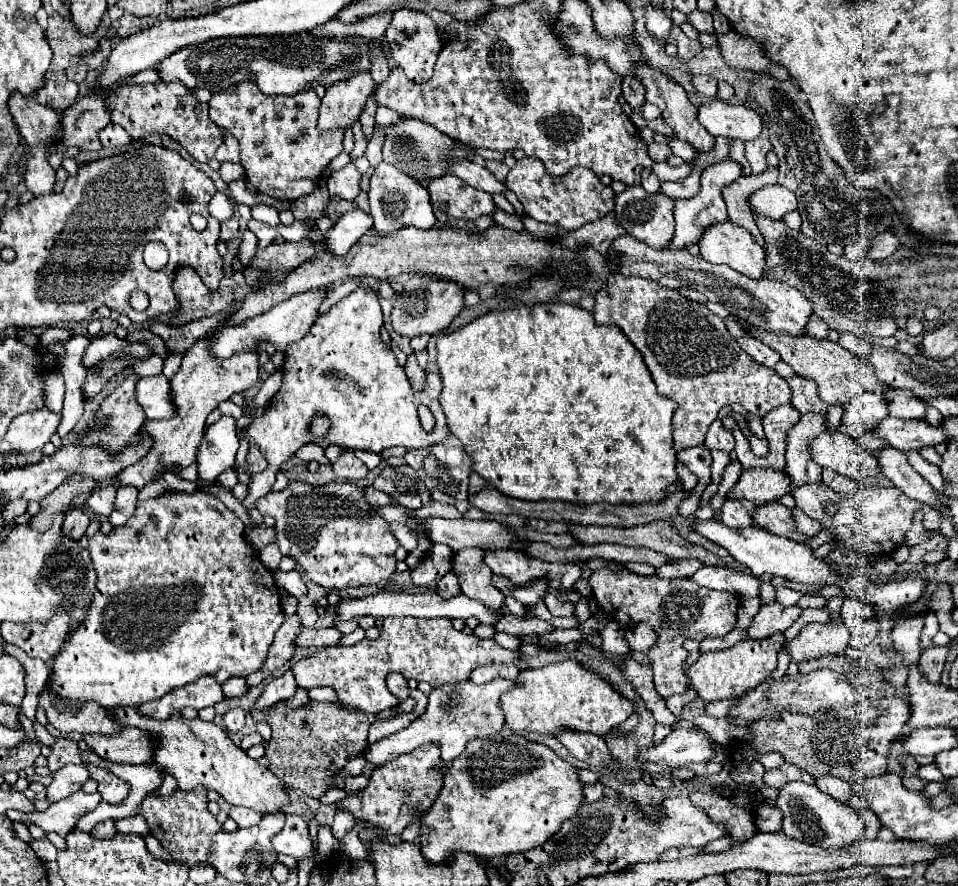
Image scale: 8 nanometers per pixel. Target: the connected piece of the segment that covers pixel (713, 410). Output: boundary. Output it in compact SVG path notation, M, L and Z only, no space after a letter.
M611 274L607 278L607 284L595 294L593 318L597 326L617 326L643 354L645 366L649 368L653 382L657 384L659 394L677 402L677 410L673 414L675 450L703 446L711 422L727 404L741 404L747 412L763 418L775 406L789 404L791 400L791 388L785 378L781 378L775 370L753 362L753 358L749 358L749 354L739 348L737 340L729 334L725 322L719 316L709 312L707 306L685 300L677 290L663 288L657 282L645 278L625 278L621 274Z

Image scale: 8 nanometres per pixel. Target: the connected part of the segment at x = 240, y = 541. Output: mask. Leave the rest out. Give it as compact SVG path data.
M195 490L193 494L183 492L169 492L165 496L159 496L155 500L145 500L137 504L135 514L129 518L129 522L123 528L113 528L109 536L97 532L93 538L89 538L89 556L97 574L93 602L89 606L87 618L81 620L81 624L71 632L71 636L61 646L59 654L55 656L51 664L51 674L47 682L47 690L61 700L69 704L69 708L75 712L87 702L95 702L103 708L127 708L127 706L139 706L143 702L151 702L157 698L163 698L173 688L183 688L191 682L195 682L201 676L213 676L219 684L223 684L229 678L235 676L249 676L255 670L259 670L267 658L267 650L273 642L275 632L285 620L283 608L281 608L281 596L273 580L273 572L263 566L259 560L259 554L251 548L251 544L243 538L243 522L213 494Z

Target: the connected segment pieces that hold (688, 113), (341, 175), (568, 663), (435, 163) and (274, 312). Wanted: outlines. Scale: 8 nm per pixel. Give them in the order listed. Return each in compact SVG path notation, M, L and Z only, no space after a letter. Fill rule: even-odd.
M641 66L637 70L637 78L643 82L645 86L645 98L647 102L653 102L655 106L661 108L663 112L663 120L667 122L667 126L673 130L673 134L681 140L681 142L687 142L695 148L695 152L711 152L713 146L715 146L715 138L697 122L697 108L689 102L685 90L675 84L667 74L663 74L661 70L657 68L649 68L649 66Z
M345 166L339 172L333 172L327 180L327 188L331 198L339 198L339 200L355 200L359 194L359 180L361 180L361 172L355 166Z
M565 660L545 668L519 672L517 686L501 696L501 710L505 724L515 732L529 730L557 736L561 730L577 730L605 736L625 722L635 706L597 674L585 670L575 660Z
M401 116L397 122L385 128L383 160L393 162L395 168L399 168L405 174L411 174L411 178L417 178L417 182L421 184L427 184L427 180L439 178L443 174L449 174L449 166L453 166L453 162L459 162L461 158L471 160L473 150L473 146L449 138L443 132L437 132L431 124L417 118Z
M317 288L317 290L311 290L307 294L295 294L289 300L273 306L269 312L263 312L255 318L249 318L249 320L245 320L237 326L233 326L233 324L231 326L221 326L221 328L213 330L211 336L207 336L211 340L211 352L219 360L231 358L233 354L243 352L243 350L259 348L261 344L273 344L277 352L285 352L289 342L295 342L295 340L303 338L311 330L311 326L317 320L317 310L319 310L319 306L325 298L327 298L325 288Z

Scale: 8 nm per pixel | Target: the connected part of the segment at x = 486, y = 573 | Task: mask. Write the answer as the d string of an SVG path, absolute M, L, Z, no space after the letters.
M459 550L453 558L453 572L461 582L465 596L485 602L489 610L501 612L505 608L505 596L491 584L493 572L483 562L483 550Z

